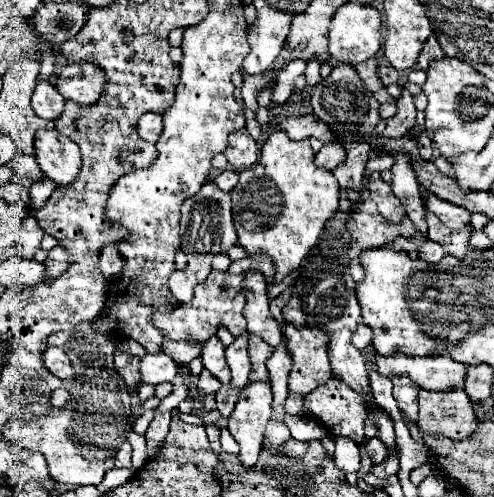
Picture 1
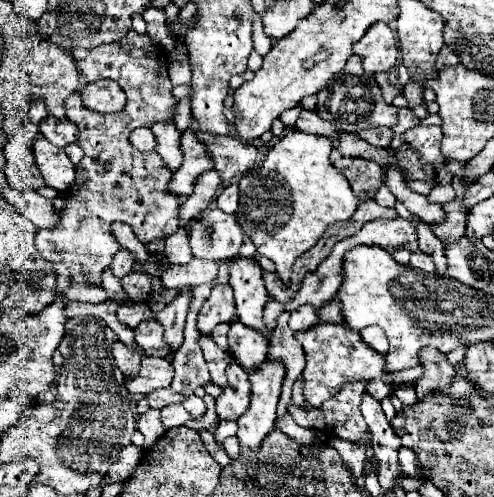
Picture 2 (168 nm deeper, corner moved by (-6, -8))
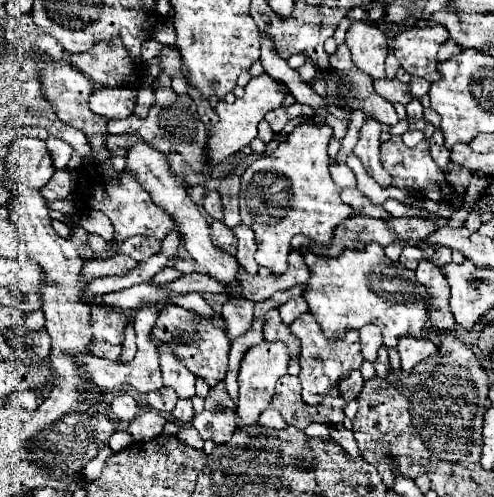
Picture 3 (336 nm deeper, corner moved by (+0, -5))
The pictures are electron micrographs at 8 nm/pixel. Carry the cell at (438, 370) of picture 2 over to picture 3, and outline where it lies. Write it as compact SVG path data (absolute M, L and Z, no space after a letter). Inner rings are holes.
M414 335L400 337L396 349L400 353L400 361L402 361L404 371L412 371L412 367L416 363L438 353L438 347L434 345L434 341L430 337L414 337Z

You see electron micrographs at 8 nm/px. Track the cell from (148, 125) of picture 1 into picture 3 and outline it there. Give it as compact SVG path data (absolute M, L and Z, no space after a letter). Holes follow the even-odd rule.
M126 133L126 135L110 135L106 137L106 149L110 151L110 155L126 155L126 145L130 145L130 137L134 137L136 133Z

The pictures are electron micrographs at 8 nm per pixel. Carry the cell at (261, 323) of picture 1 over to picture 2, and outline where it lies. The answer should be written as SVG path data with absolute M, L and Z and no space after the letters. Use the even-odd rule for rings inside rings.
M236 258L230 266L230 284L234 288L238 320L270 338L272 330L266 328L262 316L264 304L268 302L268 292L262 280L262 266L254 258Z

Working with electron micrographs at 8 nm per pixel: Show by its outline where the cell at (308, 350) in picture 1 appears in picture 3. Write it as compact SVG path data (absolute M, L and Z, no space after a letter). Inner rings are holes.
M310 312L300 315L291 325L292 333L300 339L302 351L300 351L300 383L302 383L302 399L306 405L318 405L322 397L344 377L350 375L350 371L360 369L362 365L362 353L360 353L360 341L358 331L350 329L344 339L328 339L322 333L318 321Z

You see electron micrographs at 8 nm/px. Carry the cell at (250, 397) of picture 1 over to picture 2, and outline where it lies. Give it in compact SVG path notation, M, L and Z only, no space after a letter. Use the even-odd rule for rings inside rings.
M268 362L260 374L250 374L252 400L250 408L238 418L238 440L242 448L258 450L262 440L272 432L276 420L276 404L284 380L284 366Z

